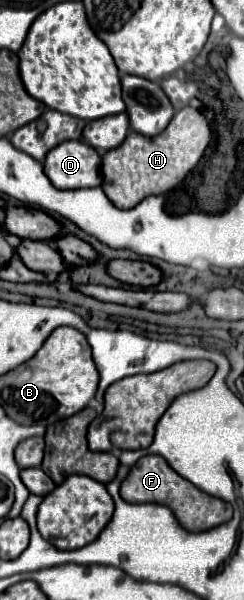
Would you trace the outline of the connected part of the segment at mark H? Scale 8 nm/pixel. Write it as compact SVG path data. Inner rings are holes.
M194 107L176 111L170 125L156 137L146 137L130 131L124 143L102 155L102 189L118 209L130 209L144 197L162 195L174 189L198 165L206 147L212 141L208 119Z

